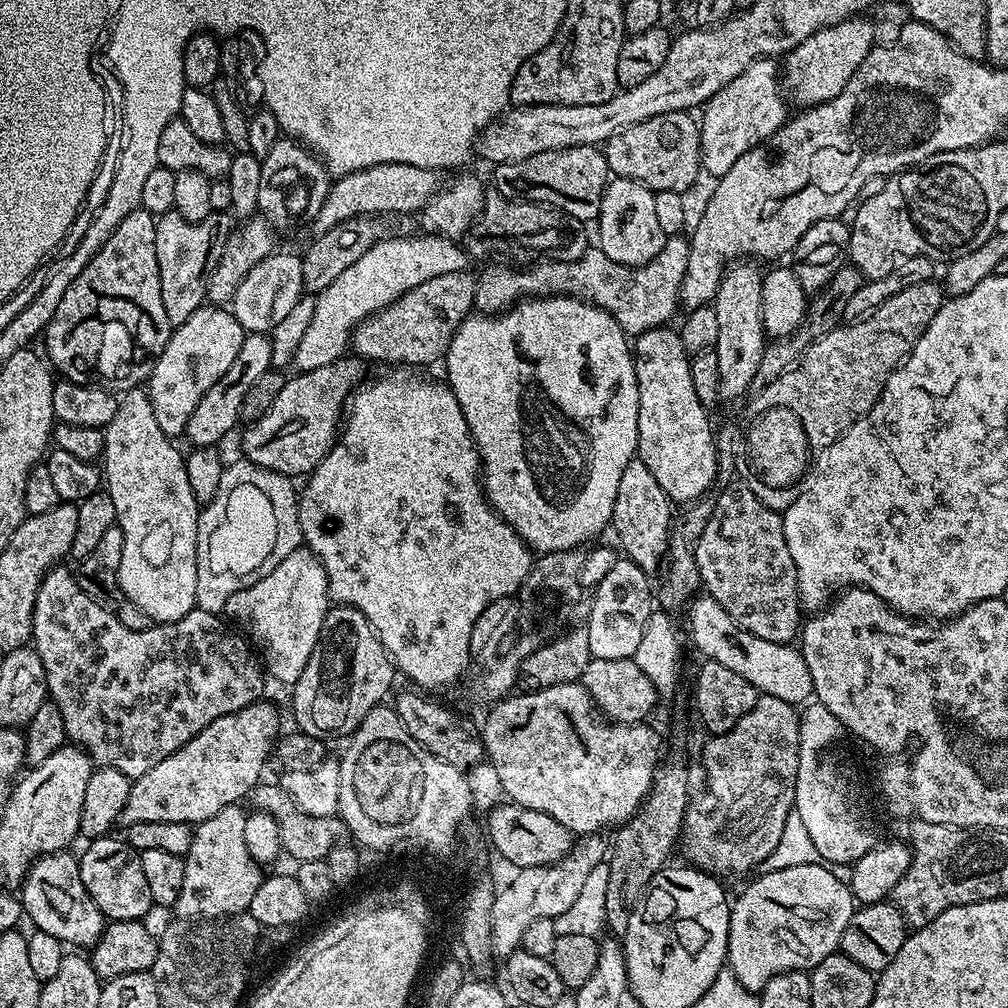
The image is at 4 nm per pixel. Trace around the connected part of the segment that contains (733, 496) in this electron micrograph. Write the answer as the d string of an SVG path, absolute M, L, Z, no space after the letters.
M747 486L739 487L728 488L721 496L715 497L714 514L710 514L710 522L706 522L706 530L702 530L702 538L698 538L696 543L694 568L697 573L700 571L703 591L713 596L722 610L726 610L739 631L771 644L788 646L797 639L802 627L802 605L798 570L794 558L790 558L790 546L786 546L784 518L777 509L763 504Z

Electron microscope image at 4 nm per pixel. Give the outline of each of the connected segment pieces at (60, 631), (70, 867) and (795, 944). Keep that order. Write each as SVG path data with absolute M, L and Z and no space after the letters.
M64 567L49 568L38 586L32 615L31 643L36 649L38 658L42 658L42 666L46 670L48 695L61 711L67 739L73 745L83 748L92 757L93 765L122 770L122 774L126 774L129 780L136 780L142 774L146 774L146 770L154 770L154 766L158 766L158 762L162 762L162 758L170 758L170 754L174 754L180 748L185 748L198 733L206 730L206 726L210 726L210 722L223 716L233 716L236 712L241 712L243 708L248 708L261 699L260 691L264 688L265 677L262 675L262 668L257 657L256 660L252 657L253 649L250 647L249 641L235 631L232 633L220 621L221 617L217 613L203 612L202 609L195 607L190 614L186 614L173 624L156 624L150 630L141 632L126 630L126 626L122 626L122 622L116 617L115 611L98 606L98 602L94 602L94 598L90 598L90 594L86 594L82 590L82 586L78 586L73 569Z
M65 850L42 855L29 867L22 880L22 908L27 919L29 916L39 931L50 934L55 940L65 945L92 946L104 935L106 917L90 898L86 886L82 886L79 859L70 853L71 851Z
M807 864L806 866L790 866L786 870L774 870L773 872L765 871L764 876L760 876L740 897L735 897L734 903L730 908L728 917L728 959L727 963L731 965L737 976L751 992L759 994L766 986L766 982L770 982L770 978L774 978L783 972L802 972L816 968L828 956L833 955L840 947L840 939L848 924L854 915L854 897L851 887L845 881L839 880L829 867L819 864Z

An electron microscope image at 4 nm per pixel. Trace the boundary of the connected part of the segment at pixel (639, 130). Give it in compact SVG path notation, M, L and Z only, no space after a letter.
M683 112L658 114L646 122L632 124L615 132L603 145L602 155L608 163L608 171L613 177L630 178L645 184L652 192L685 192L698 178L702 170L700 162L700 125L695 115Z

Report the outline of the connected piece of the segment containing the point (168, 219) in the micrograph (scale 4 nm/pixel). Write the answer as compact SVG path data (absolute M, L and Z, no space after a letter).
M171 210L161 215L156 221L156 233L154 234L154 250L158 254L158 286L162 286L162 306L166 310L166 318L170 318L170 322L174 326L179 326L186 322L186 318L190 318L190 314L194 314L198 309L205 307L206 304L206 273L210 268L210 261L214 256L214 248L212 252L212 223L211 219L190 221Z

